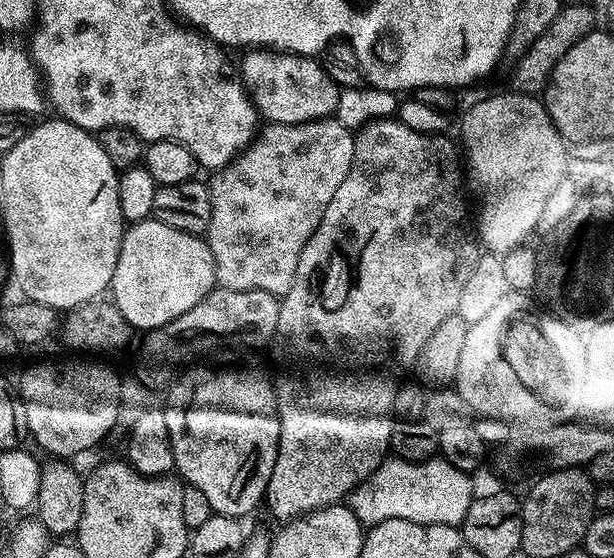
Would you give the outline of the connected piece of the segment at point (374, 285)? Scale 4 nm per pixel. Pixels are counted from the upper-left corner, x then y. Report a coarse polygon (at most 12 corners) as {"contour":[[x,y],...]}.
{"contour":[[364,124],[278,300],[279,521],[388,458],[473,243],[446,134]]}

